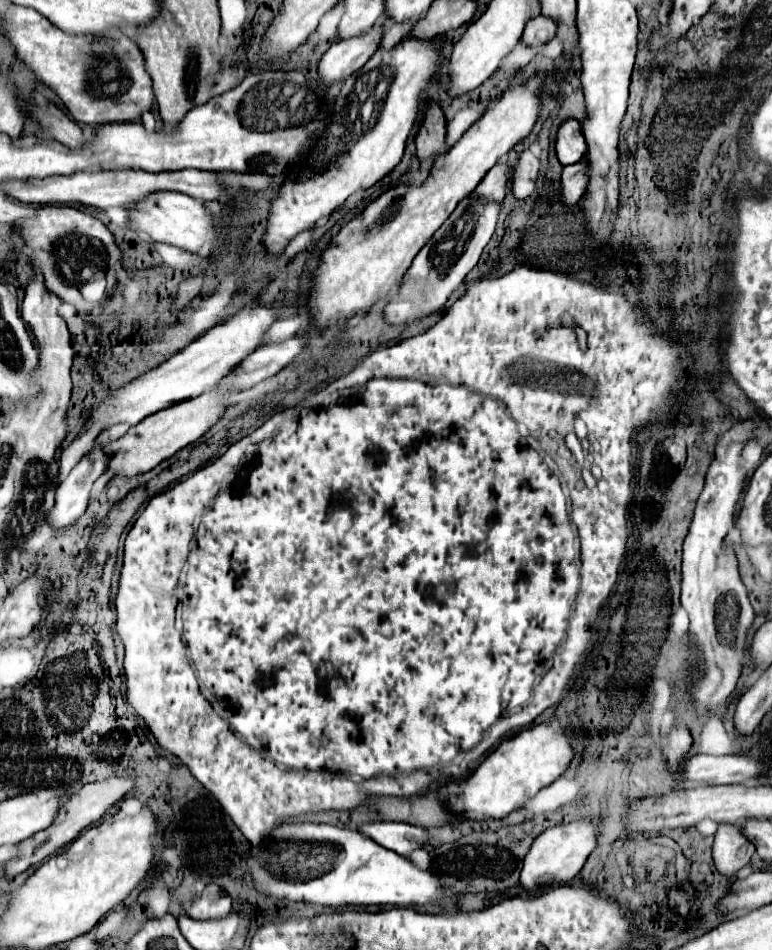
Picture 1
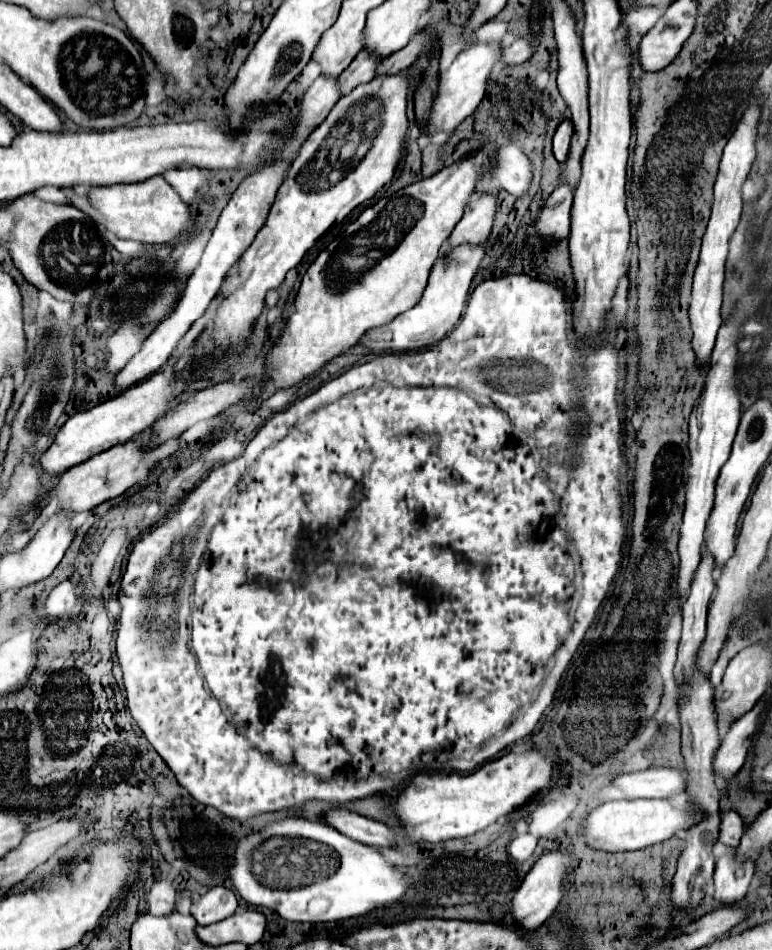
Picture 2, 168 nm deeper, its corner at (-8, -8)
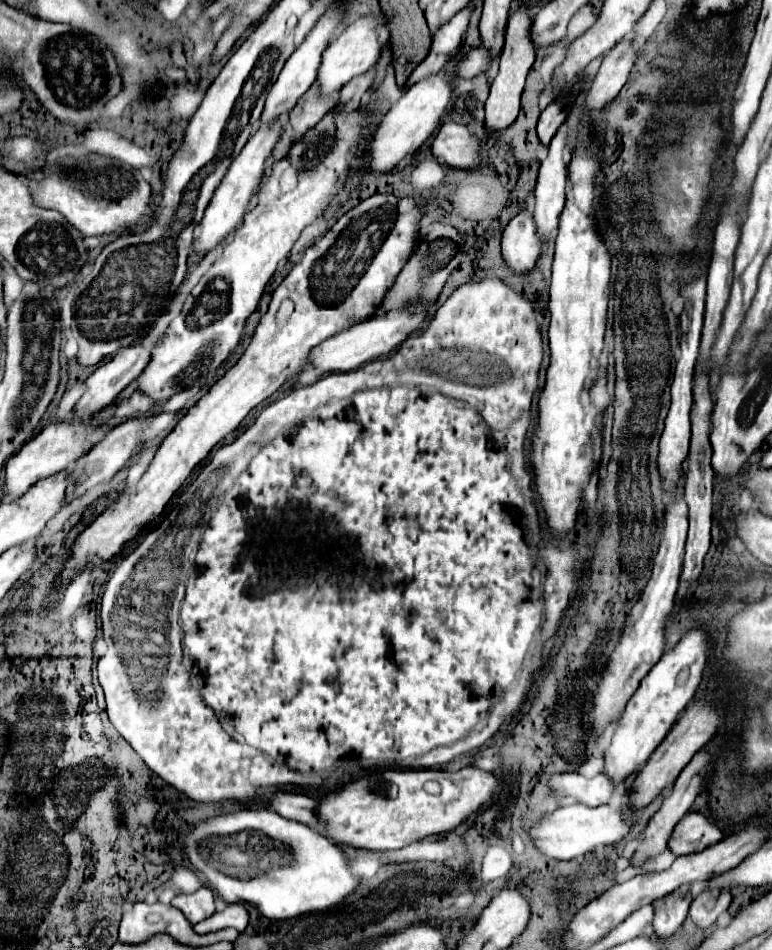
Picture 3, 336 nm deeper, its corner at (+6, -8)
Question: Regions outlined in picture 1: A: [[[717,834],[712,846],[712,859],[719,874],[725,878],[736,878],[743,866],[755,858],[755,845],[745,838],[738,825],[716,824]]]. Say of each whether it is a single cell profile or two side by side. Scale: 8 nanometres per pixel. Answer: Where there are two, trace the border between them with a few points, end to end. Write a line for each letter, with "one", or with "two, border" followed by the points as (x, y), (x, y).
A: one

